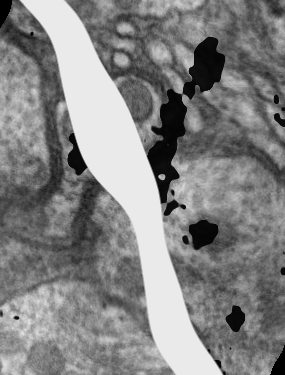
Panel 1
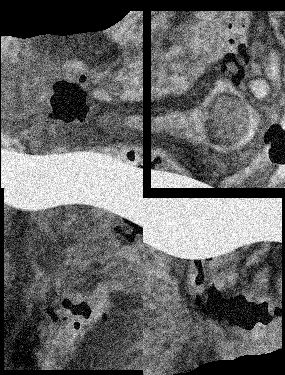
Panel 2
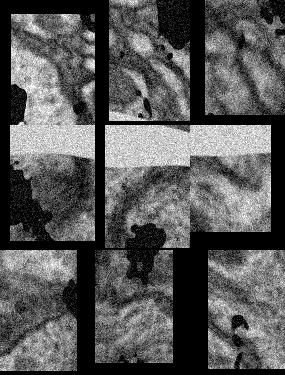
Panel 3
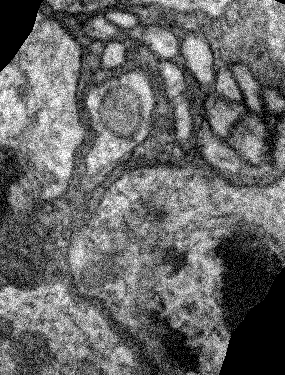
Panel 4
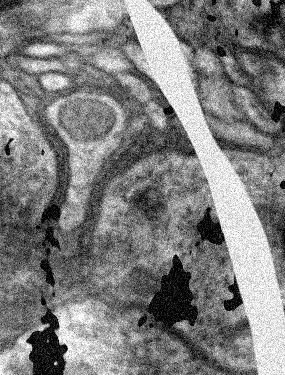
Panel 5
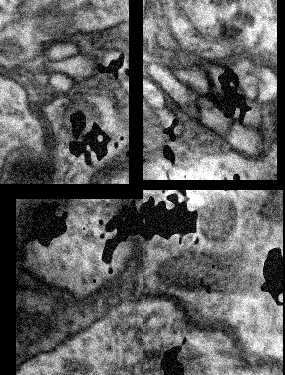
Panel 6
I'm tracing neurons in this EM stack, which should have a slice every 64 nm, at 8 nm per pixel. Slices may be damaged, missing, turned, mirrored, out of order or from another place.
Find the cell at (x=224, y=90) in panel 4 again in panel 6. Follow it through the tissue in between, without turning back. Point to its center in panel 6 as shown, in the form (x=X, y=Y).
(x=197, y=78)

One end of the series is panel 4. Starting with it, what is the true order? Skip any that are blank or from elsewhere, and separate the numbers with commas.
4, 2, 5, 1, 3, 6

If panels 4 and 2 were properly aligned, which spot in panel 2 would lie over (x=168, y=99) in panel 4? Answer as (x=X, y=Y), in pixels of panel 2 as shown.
(x=252, y=155)

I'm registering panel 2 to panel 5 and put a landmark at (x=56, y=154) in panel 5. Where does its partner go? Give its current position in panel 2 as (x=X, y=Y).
(x=182, y=96)

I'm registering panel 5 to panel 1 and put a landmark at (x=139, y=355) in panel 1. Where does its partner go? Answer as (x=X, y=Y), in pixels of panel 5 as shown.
(x=163, y=349)

